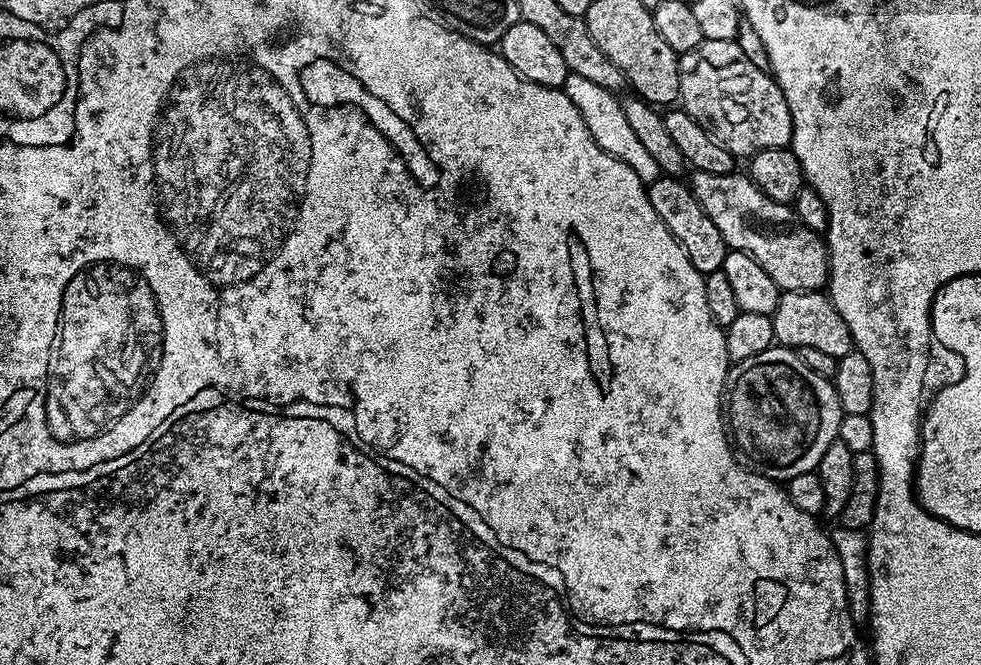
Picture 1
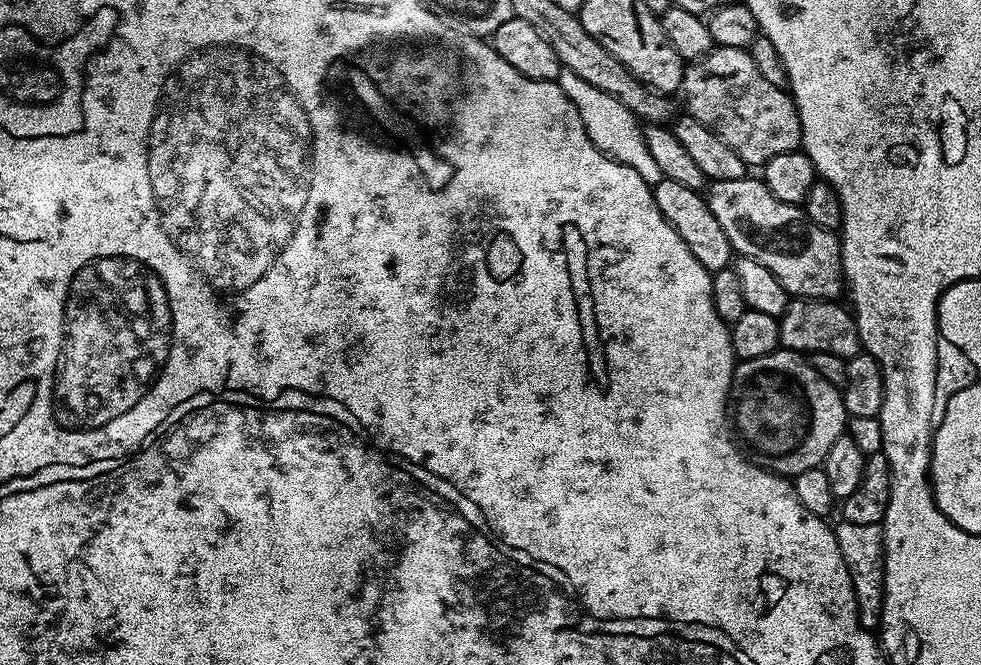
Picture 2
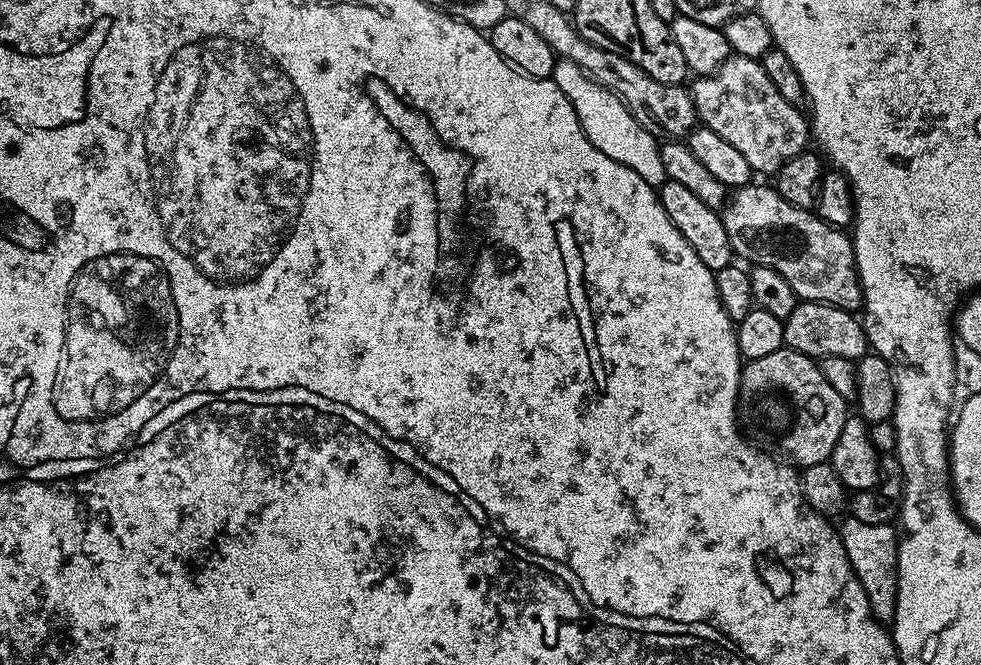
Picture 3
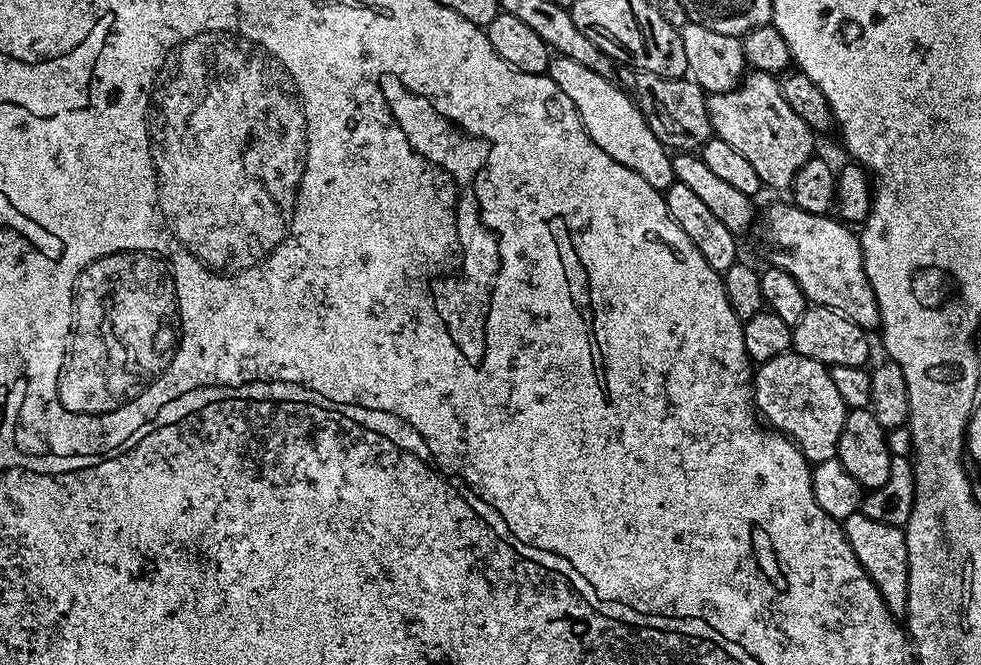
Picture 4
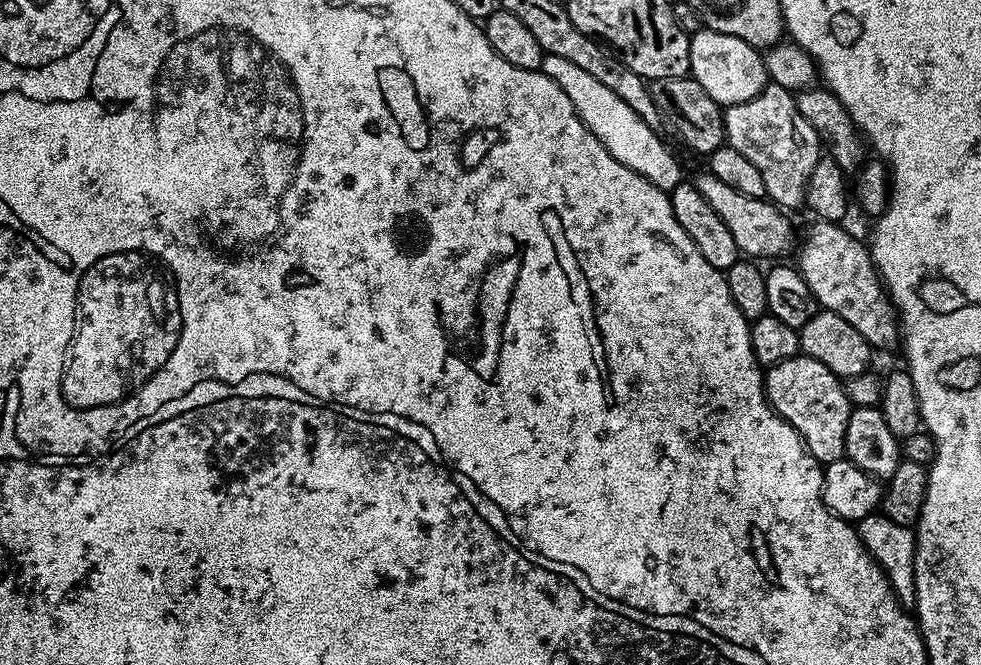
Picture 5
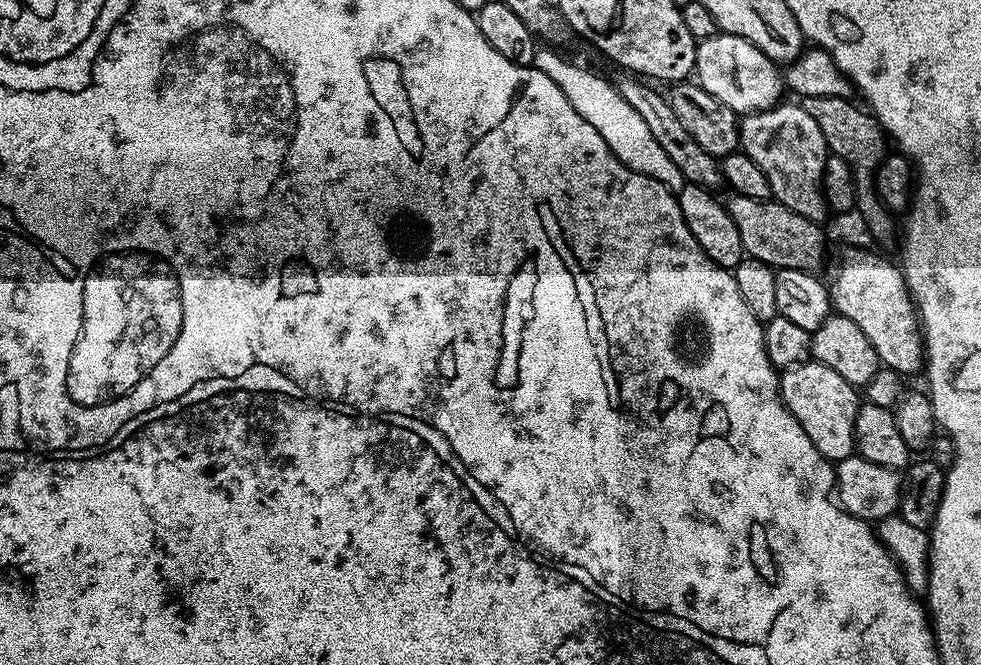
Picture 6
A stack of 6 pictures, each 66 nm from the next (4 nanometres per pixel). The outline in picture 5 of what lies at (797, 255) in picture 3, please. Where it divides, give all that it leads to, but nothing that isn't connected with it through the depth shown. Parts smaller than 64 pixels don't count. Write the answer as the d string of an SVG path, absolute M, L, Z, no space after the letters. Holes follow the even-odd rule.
M816 222L813 225L805 236L803 233L798 267L817 305L823 311L838 314L838 318L846 318L873 349L892 348L895 344L897 347L902 336L898 313L872 263L869 245L851 236L840 224Z

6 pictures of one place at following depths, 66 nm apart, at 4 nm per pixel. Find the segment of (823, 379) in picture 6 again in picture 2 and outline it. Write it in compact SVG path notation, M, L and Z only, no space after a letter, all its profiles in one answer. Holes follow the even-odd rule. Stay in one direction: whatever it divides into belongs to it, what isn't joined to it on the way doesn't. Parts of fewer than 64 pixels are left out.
M777 350L766 354L762 358L741 360L732 369L732 390L730 393L731 427L734 429L738 440L738 435L740 435L741 441L739 440L739 443L742 445L743 451L750 457L752 463L759 464L760 467L768 469L769 472L776 473L777 476L791 478L802 474L802 470L821 467L826 458L826 454L830 450L830 446L834 446L834 438L845 435L846 428L844 428L844 420L846 421L846 413L844 411L844 398L841 389L835 388L830 382L826 382L826 378L822 378L822 374L818 374L818 370L814 370L811 363L799 352Z

